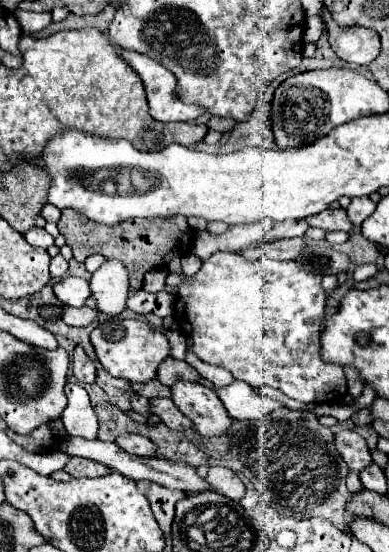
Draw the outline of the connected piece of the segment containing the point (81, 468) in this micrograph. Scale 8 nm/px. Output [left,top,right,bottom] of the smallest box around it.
[65,457,111,477]

